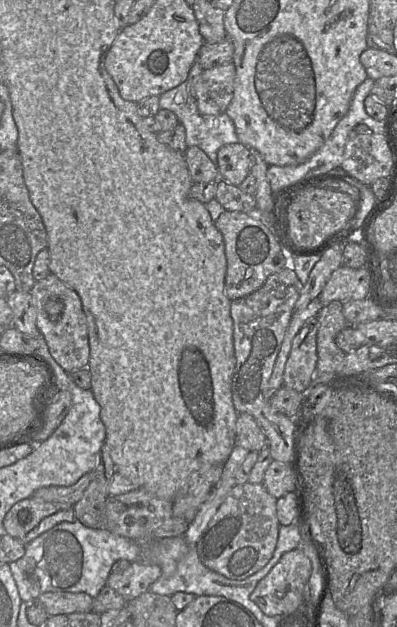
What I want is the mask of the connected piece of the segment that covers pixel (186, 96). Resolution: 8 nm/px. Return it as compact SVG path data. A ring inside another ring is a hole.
M197 58L184 82L159 95L159 107L175 113L179 122L185 127L187 147L198 146L217 165L219 149L224 145L239 142L239 139L234 123L226 112L220 115L202 115L199 112L194 88L202 72L203 68Z

